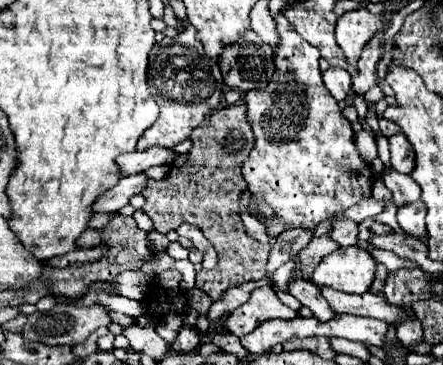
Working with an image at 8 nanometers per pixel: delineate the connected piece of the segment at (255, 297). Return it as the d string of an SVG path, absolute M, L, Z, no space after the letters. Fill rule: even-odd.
M257 288L251 292L249 300L235 310L229 312L225 318L225 328L235 336L245 336L257 328L263 320L271 318L295 318L297 312L285 306L271 288Z

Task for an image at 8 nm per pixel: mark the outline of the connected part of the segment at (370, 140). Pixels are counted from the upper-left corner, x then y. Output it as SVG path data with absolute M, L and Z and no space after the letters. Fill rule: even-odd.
M361 130L357 136L355 136L355 146L359 148L359 154L361 158L371 164L375 158L377 158L377 146L375 146L375 138L371 132L365 132Z

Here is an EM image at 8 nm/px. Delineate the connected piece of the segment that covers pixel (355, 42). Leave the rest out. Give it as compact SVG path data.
M367 8L345 12L337 20L335 38L351 66L357 66L363 46L381 30L383 30L381 16L371 14Z

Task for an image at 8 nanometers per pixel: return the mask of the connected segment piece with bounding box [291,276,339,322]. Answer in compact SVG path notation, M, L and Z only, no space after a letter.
M303 276L295 278L295 284L291 284L291 294L303 306L307 306L319 322L329 322L329 320L333 320L333 318L339 316L337 312L331 310L331 306L327 304L327 300L321 296L321 290L311 280L305 280Z

